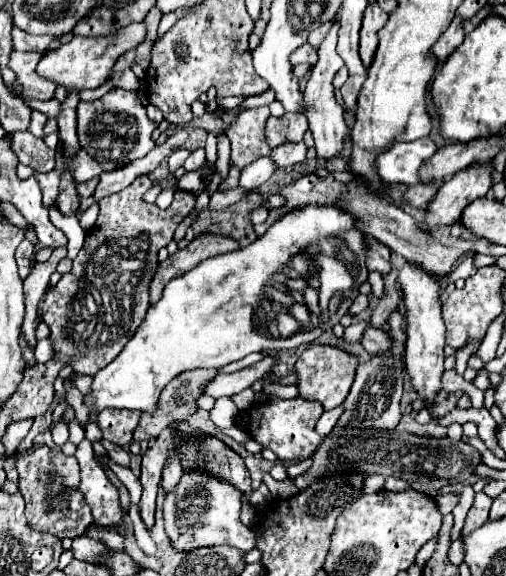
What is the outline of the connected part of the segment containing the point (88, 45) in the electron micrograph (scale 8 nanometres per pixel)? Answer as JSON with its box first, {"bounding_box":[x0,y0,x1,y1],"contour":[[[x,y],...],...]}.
{"bounding_box":[37,22,147,90],"contour":[[[133,22],[125,26],[123,30],[117,30],[117,34],[107,36],[107,38],[83,38],[83,36],[73,36],[71,42],[61,44],[57,50],[47,52],[37,70],[43,78],[63,84],[65,88],[75,88],[75,90],[85,90],[85,88],[99,88],[111,74],[115,62],[135,46],[139,46],[147,36],[147,26],[145,22]]]}

